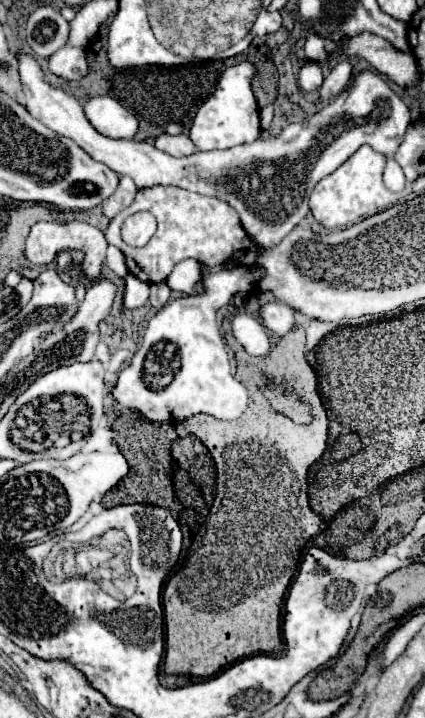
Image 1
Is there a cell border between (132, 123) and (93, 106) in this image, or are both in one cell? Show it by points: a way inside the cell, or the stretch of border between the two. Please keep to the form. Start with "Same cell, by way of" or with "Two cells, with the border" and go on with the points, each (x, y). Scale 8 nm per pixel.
Same cell, by way of (110, 117)

